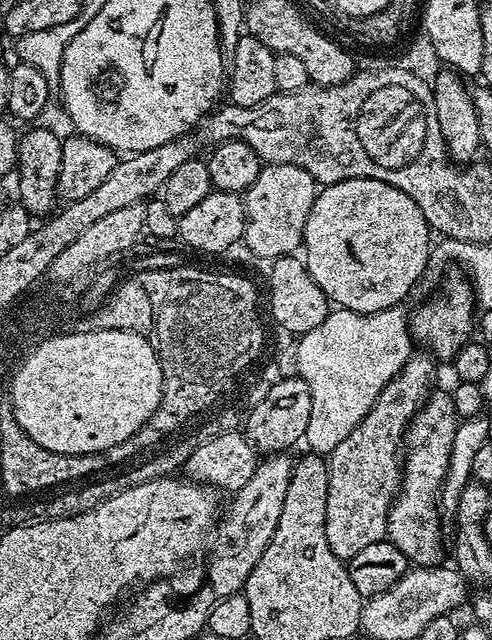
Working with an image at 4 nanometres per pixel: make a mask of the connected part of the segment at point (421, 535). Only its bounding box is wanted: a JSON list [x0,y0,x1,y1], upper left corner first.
[387,391,457,568]

